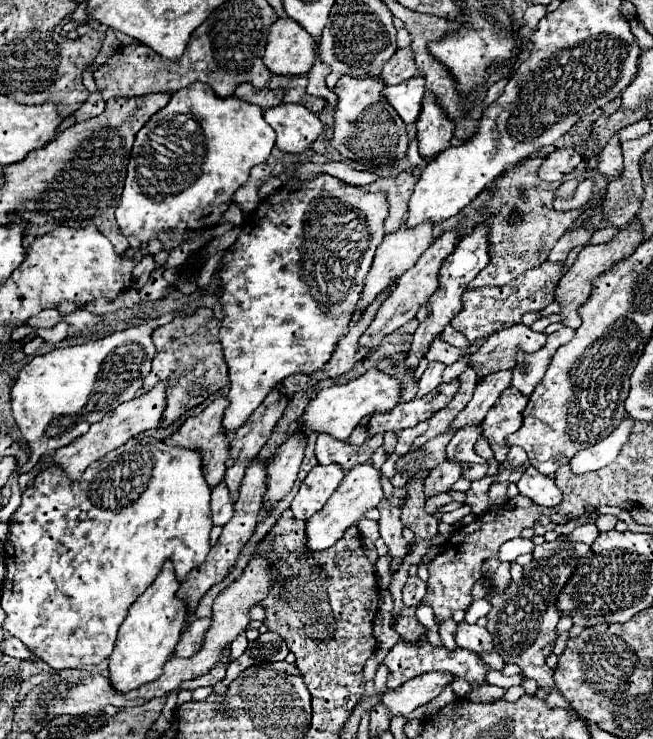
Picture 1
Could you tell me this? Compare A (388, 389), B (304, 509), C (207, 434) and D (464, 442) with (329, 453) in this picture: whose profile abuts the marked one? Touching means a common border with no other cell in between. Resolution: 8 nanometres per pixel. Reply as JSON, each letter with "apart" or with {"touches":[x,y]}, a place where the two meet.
{"A":{"touches":[332,436]},"B":{"touches":[332,463]},"C":"apart","D":"apart"}

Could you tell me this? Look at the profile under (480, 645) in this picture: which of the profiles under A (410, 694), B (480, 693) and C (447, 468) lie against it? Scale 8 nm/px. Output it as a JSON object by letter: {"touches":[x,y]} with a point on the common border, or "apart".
{"A":"apart","B":"apart","C":"apart"}

